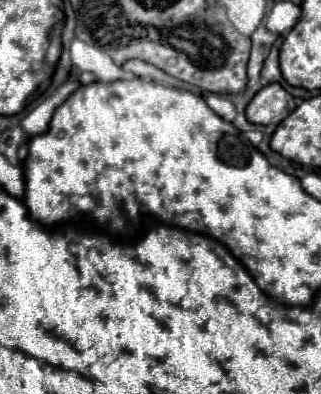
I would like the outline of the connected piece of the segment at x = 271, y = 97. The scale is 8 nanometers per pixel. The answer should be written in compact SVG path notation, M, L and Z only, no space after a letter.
M271 83L255 93L249 101L245 115L253 125L277 125L295 109L295 99L279 85Z

